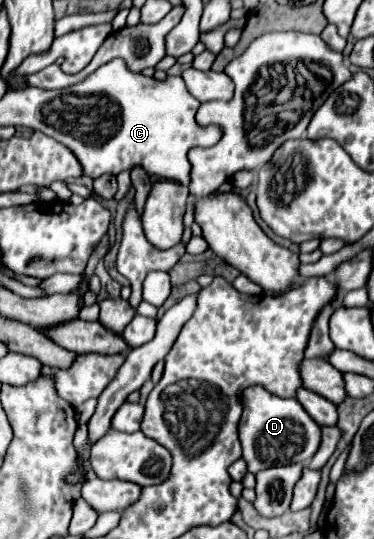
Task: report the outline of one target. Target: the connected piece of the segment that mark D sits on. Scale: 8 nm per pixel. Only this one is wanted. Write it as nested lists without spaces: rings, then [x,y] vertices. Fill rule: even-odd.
[[[260,385],[242,391],[242,417],[238,423],[238,437],[242,443],[242,459],[250,473],[258,473],[276,465],[306,463],[320,447],[320,427],[300,407],[296,399],[282,399]]]

